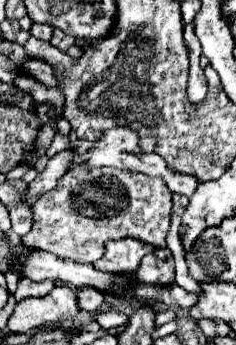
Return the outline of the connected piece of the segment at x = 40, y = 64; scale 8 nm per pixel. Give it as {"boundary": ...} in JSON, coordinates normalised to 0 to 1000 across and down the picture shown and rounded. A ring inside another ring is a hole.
{"boundary":[[[131,171],[97,188],[97,212],[123,212],[140,223],[157,223],[174,241],[191,241],[199,252],[233,252],[242,235],[225,223],[225,200],[208,183],[174,177],[174,171]]]}

